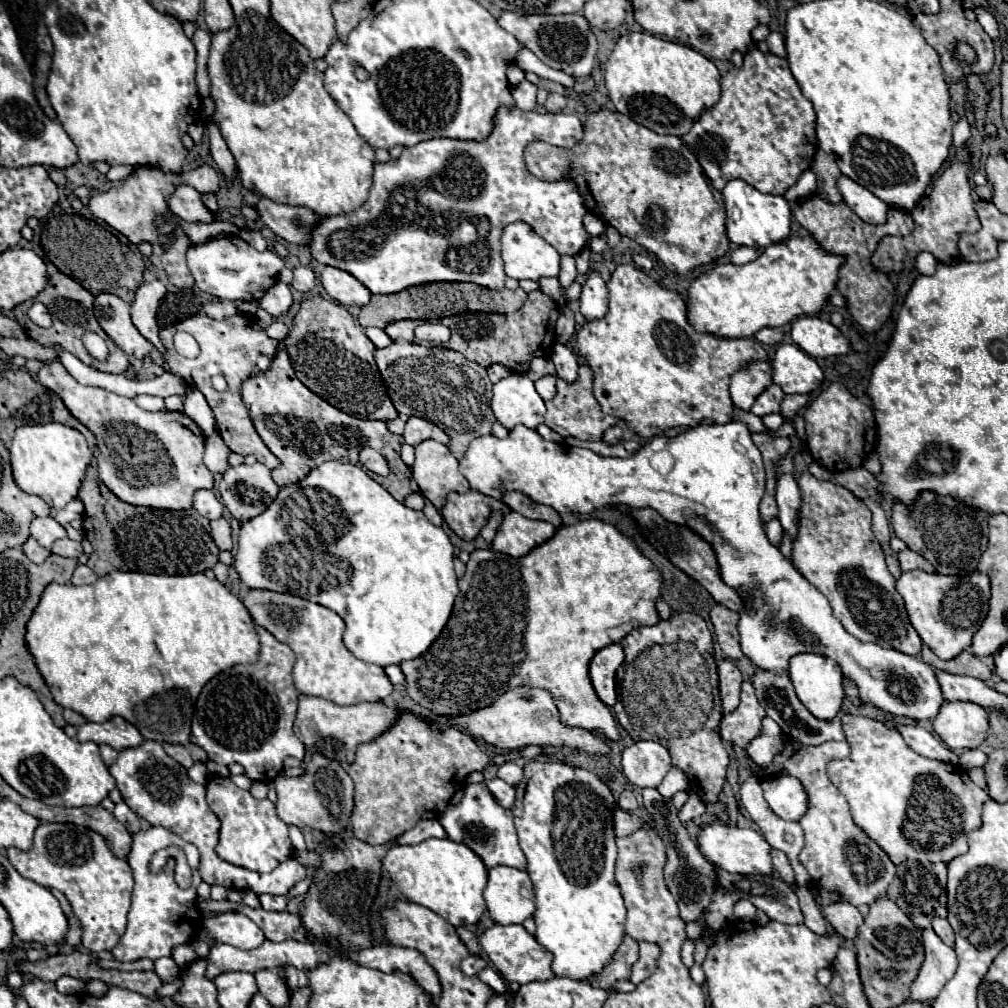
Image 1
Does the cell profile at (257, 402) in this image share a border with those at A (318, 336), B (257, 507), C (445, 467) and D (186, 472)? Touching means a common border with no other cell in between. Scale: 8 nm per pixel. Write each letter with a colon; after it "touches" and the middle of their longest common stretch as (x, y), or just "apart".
A: touches (320, 396)
B: touches (276, 483)
C: touches (414, 480)
D: apart

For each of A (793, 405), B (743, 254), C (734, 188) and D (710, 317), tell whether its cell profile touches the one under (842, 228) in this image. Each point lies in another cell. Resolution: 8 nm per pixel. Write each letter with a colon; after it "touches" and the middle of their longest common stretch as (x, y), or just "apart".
A: apart
B: apart
C: touches (791, 215)
D: touches (829, 254)

